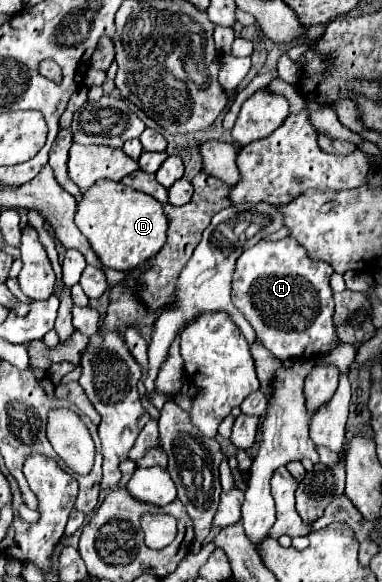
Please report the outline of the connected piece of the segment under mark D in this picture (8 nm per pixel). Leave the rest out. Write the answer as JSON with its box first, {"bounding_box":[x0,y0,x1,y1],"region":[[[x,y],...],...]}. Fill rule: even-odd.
{"bounding_box":[75,181,167,271],"region":[[[99,181],[91,189],[83,191],[83,197],[77,203],[75,225],[87,237],[101,265],[117,271],[135,269],[157,255],[167,237],[167,217],[161,203],[151,195],[113,181]]]}

